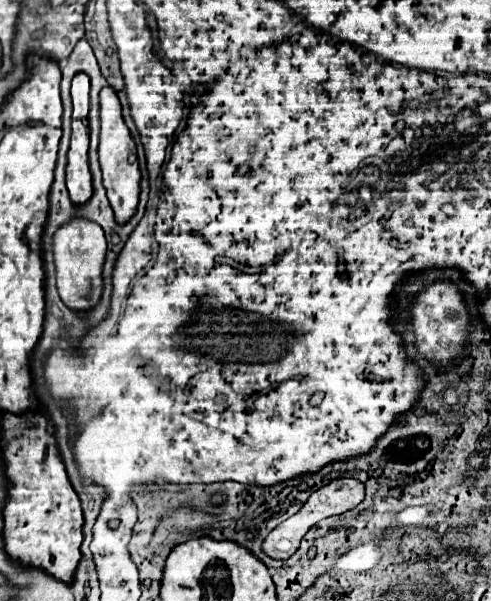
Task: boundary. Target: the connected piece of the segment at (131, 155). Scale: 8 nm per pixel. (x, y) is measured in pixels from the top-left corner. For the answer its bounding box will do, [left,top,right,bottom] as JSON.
[98,85,140,225]

